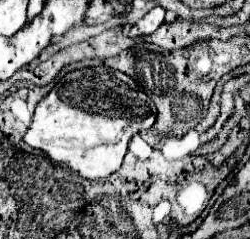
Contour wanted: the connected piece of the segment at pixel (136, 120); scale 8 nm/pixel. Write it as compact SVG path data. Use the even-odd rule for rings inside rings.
M105 66L69 72L53 90L37 104L25 142L47 154L57 164L67 166L87 180L101 180L121 168L129 140L149 130L155 122L157 108L151 98L119 70Z

